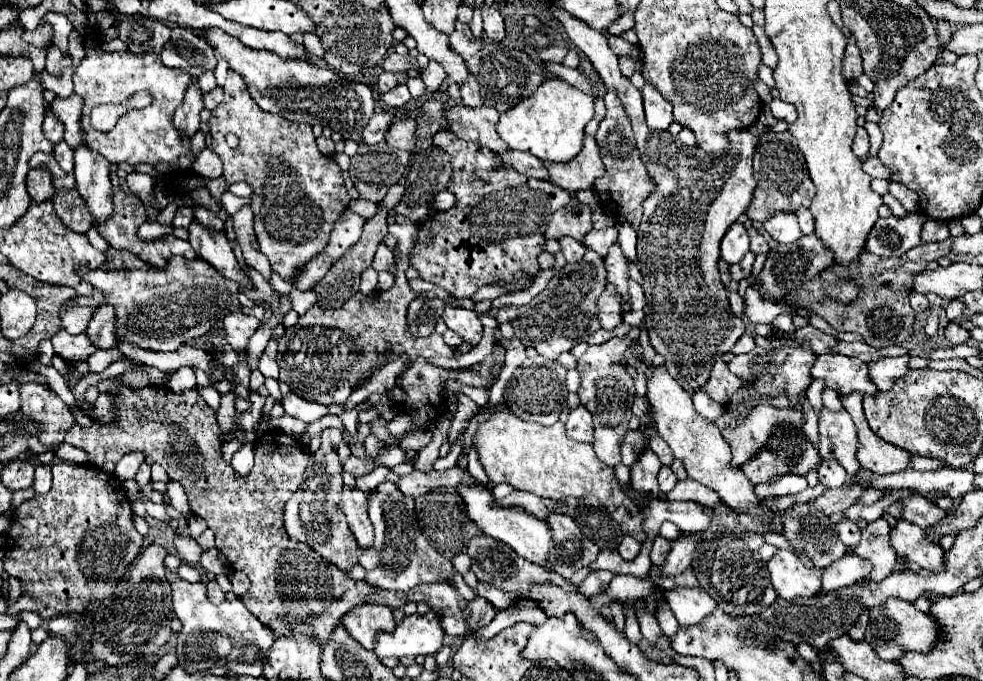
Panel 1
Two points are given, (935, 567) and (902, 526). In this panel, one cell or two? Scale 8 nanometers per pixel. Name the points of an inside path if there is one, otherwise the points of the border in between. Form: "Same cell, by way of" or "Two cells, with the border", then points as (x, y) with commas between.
Same cell, by way of (931, 552)

